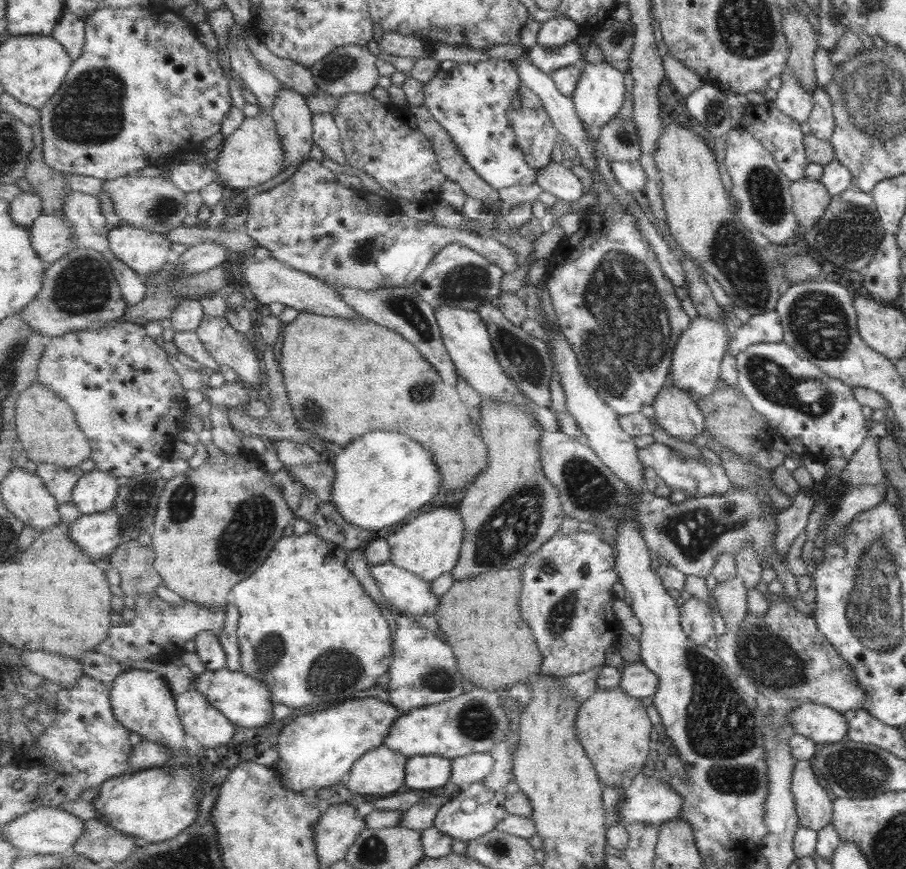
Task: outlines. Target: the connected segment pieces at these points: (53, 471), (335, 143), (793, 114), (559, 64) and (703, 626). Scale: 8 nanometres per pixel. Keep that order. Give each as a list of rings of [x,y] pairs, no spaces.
[[[47,462],[37,463],[36,473],[44,480],[49,492],[61,503],[71,502],[74,488],[84,475],[78,466],[65,468]]]
[[[313,113],[314,144],[338,165],[350,166],[343,144],[341,144],[340,129],[336,124],[333,114]]]
[[[785,66],[778,75],[781,84],[776,91],[775,108],[798,124],[806,121],[811,112],[811,97],[803,92],[804,88],[798,84],[789,67]]]
[[[576,41],[555,48],[545,48],[544,45],[538,44],[528,50],[527,55],[540,70],[549,75],[560,68],[577,65],[583,60],[586,61],[586,53],[583,57],[583,52]]]
[[[691,597],[685,602],[680,602],[679,608],[685,633],[697,644],[705,645],[705,642],[714,633],[707,603],[699,598]]]

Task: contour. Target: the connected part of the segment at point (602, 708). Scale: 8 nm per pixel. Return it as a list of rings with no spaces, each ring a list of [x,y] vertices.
[[[600,688],[581,705],[576,721],[576,735],[593,760],[600,781],[620,786],[631,783],[647,762],[651,750],[653,722],[641,704],[641,698],[631,696],[624,688]]]

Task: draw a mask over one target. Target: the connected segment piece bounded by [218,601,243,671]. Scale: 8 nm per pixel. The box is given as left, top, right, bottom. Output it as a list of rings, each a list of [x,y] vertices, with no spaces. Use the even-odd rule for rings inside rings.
[[[232,601],[227,605],[226,612],[226,623],[221,629],[221,634],[219,634],[218,638],[228,656],[226,668],[232,671],[241,671],[243,664],[241,664],[241,646],[238,633],[241,612]]]

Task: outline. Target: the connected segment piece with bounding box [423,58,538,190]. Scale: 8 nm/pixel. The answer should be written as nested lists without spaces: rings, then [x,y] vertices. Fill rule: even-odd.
[[[488,58],[469,64],[456,63],[455,68],[451,70],[441,68],[433,80],[423,84],[427,109],[448,130],[460,151],[465,154],[469,165],[497,190],[515,184],[533,184],[538,178],[538,172],[525,161],[524,151],[517,144],[517,136],[509,124],[509,109],[513,104],[513,96],[519,94],[521,85],[520,72],[511,65],[511,61],[503,58]]]

